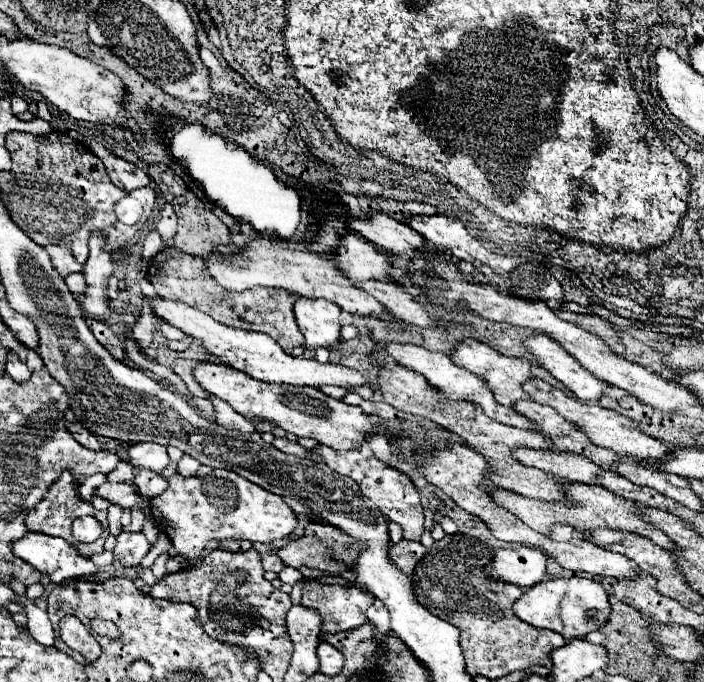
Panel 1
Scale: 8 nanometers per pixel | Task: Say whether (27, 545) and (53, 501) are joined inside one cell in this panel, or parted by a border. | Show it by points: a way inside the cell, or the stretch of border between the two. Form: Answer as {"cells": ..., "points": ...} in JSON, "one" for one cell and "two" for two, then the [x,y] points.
{"cells":"two","points":[[29,531],[41,532],[42,534],[48,534],[48,536],[64,538],[64,540],[69,541],[69,543],[73,547],[76,547],[86,557]]}

